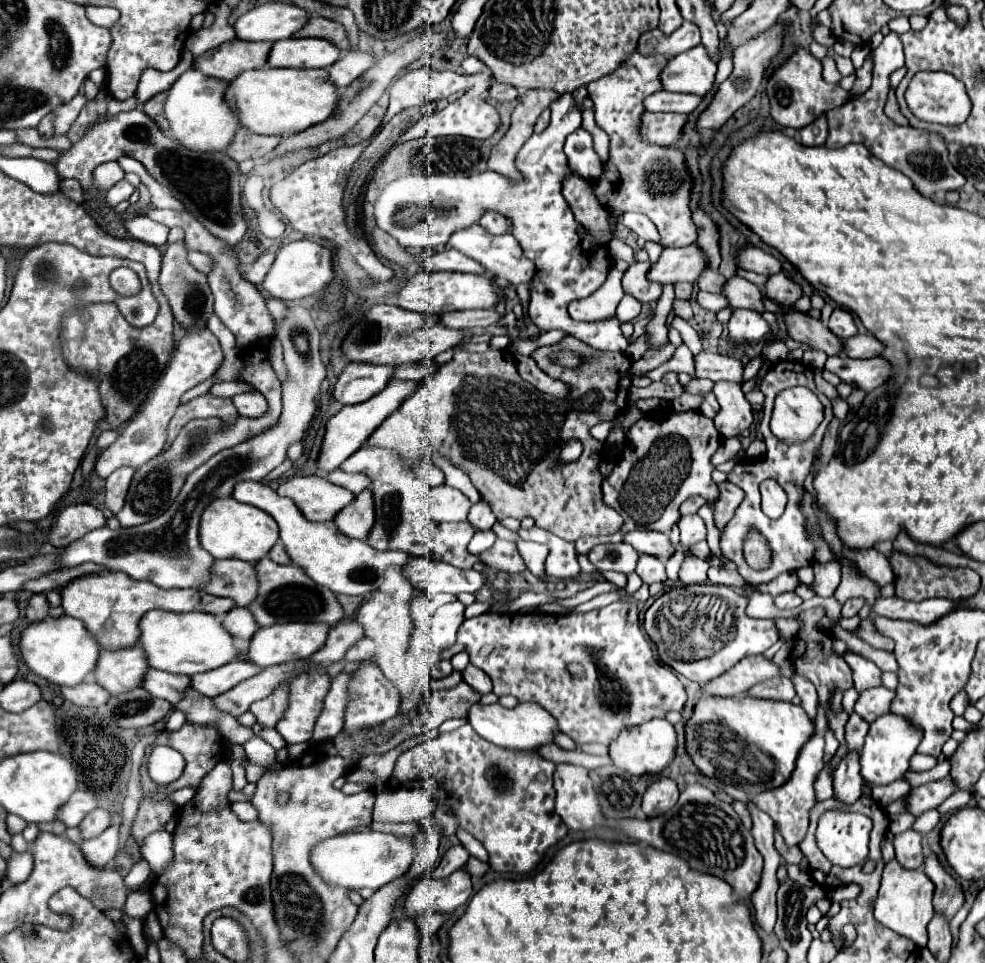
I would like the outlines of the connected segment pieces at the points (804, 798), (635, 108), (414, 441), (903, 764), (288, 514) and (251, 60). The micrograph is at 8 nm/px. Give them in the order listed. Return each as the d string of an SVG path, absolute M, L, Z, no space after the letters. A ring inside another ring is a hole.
M814 731L814 735L806 741L806 745L800 751L790 779L782 787L776 787L776 789L770 789L770 791L764 791L764 793L758 793L752 797L754 805L774 819L774 823L776 823L780 835L784 837L786 845L798 845L806 835L808 813L814 807L814 787L812 785L814 785L818 771L824 767L822 755L824 755L824 733Z
M636 47L616 71L592 81L588 85L588 93L596 109L596 125L600 125L610 137L608 161L602 165L602 175L596 181L608 181L612 185L612 191L594 191L594 195L608 213L612 239L616 239L614 231L618 217L628 211L638 211L644 215L652 215L652 221L661 236L662 247L676 248L696 243L700 233L700 227L694 223L690 211L690 193L694 187L694 179L688 173L686 157L682 151L646 143L640 131L642 115L646 111L644 99L654 91L664 89L660 73L664 71L667 61L664 55L642 55Z
M540 347L540 349L536 349L536 351L538 351L538 355L546 355L546 357L538 357L538 367L540 367L542 371L546 371L546 373L548 373L550 377L554 377L554 379L560 379L560 381L570 383L570 387L572 387L572 395L570 395L570 397L566 397L566 399L556 399L556 397L550 397L550 395L544 395L544 393L536 391L530 383L526 383L526 381L518 375L514 357L505 349L489 350L488 353L484 353L484 355L482 355L482 353L458 351L452 361L444 363L434 375L430 375L430 377L422 383L422 387L418 387L418 391L416 391L414 395L410 395L410 399L406 399L406 403L402 403L402 407L400 407L398 411L394 411L394 415L390 415L390 417L370 435L370 439L366 441L366 445L370 445L370 447L384 447L384 449L394 451L396 455L400 455L402 465L404 465L406 469L412 469L412 471L414 471L422 461L428 461L428 453L432 453L432 449L438 451L438 453L442 453L446 459L450 459L450 463L452 463L454 467L458 467L460 471L464 471L464 473L470 477L470 481L474 483L474 487L476 487L478 493L482 495L482 501L486 501L486 503L492 507L496 519L506 519L506 517L524 519L526 515L530 515L540 529L546 529L546 531L558 535L558 537L564 539L564 541L576 541L576 539L580 539L580 537L590 537L590 535L592 535L592 537L596 537L596 535L614 535L614 533L622 527L623 519L618 512L608 507L602 500L602 475L600 475L598 467L600 467L600 461L602 461L604 443L598 441L598 439L594 439L594 437L590 435L590 429L592 429L596 423L612 421L612 419L622 411L622 405L618 403L618 397L620 397L620 393L628 393L628 391L630 391L630 363L632 363L632 361L630 361L630 357L626 357L624 353L602 353L602 355L598 355L598 353L594 353L594 351L580 351L582 355L586 355L586 363L584 363L582 367L578 367L578 369L562 369L562 367L558 367L558 365L554 365L554 363L548 361L548 353L550 353L550 351L546 351L546 347ZM572 437L582 443L582 447L584 447L584 449L582 449L582 455L580 455L576 461L572 461L572 463L558 465L558 455L556 455L558 443L562 445L562 443L566 443L566 441L572 439Z
M882 715L878 717L866 735L864 749L860 751L860 775L864 777L868 787L876 785L890 785L896 779L902 779L908 771L908 761L914 755L916 747L920 743L920 731L906 723L906 719L900 719L898 715Z
M242 481L234 487L232 497L240 503L248 503L254 505L262 511L266 511L268 515L274 517L274 521L280 527L280 541L286 547L286 553L290 555L290 561L294 565L298 565L300 569L304 569L304 573L314 579L316 583L328 587L330 591L344 593L344 595L370 595L372 591L376 591L382 585L384 579L384 571L392 565L404 565L410 555L402 553L402 551L386 551L380 553L374 547L370 547L366 541L360 539L350 539L346 535L342 535L338 531L338 527L332 521L308 521L298 507L286 499L286 497L278 497L278 493L262 481Z
M232 39L214 51L204 53L204 57L194 59L194 67L208 77L232 81L242 71L264 67L270 47L272 43L248 43Z

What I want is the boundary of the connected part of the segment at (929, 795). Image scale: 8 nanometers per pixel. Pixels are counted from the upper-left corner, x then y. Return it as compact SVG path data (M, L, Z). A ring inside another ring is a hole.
M944 777L942 781L932 781L932 783L914 787L914 791L910 793L910 813L918 817L928 809L938 807L954 791L956 791L956 785L952 777Z

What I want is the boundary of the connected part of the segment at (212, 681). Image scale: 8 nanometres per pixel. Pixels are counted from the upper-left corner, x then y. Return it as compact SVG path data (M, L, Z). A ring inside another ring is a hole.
M236 659L228 665L222 665L214 671L208 671L208 673L202 673L202 675L194 675L192 677L192 687L206 695L206 697L216 697L232 687L236 687L238 683L242 683L244 679L256 675L260 671L258 665L250 663L250 661L242 661L242 659Z

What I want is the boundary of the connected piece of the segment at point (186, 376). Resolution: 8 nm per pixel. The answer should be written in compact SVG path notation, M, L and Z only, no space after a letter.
M208 329L184 335L184 339L178 343L178 349L176 349L174 357L170 359L166 371L162 373L160 381L154 387L154 391L148 395L146 403L140 407L138 415L134 415L134 419L130 419L130 423L124 425L120 437L108 449L104 449L100 453L100 457L96 459L96 473L100 477L108 477L118 467L138 469L142 463L156 457L162 451L164 443L166 443L168 423L170 423L172 415L176 413L176 409L180 405L180 397L188 389L192 389L194 385L202 383L212 373L216 373L218 367L222 365L222 359L224 359L224 355L222 355L220 343Z

